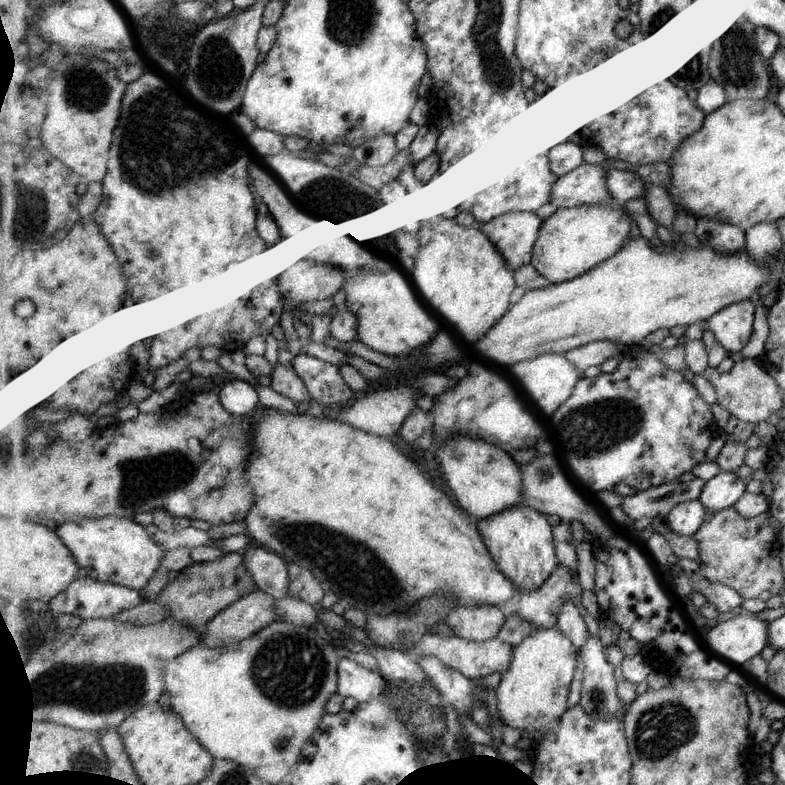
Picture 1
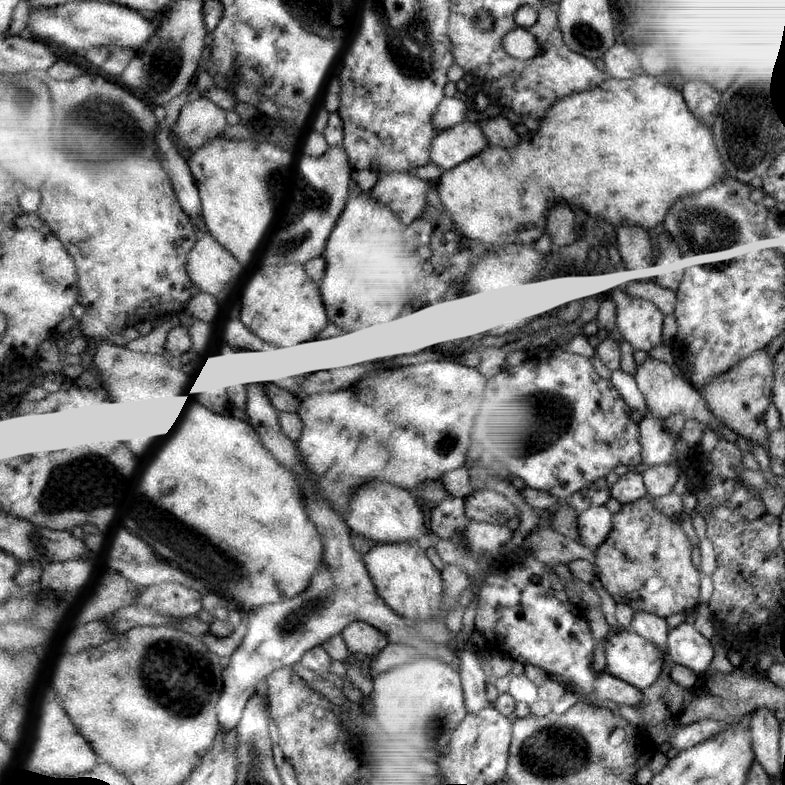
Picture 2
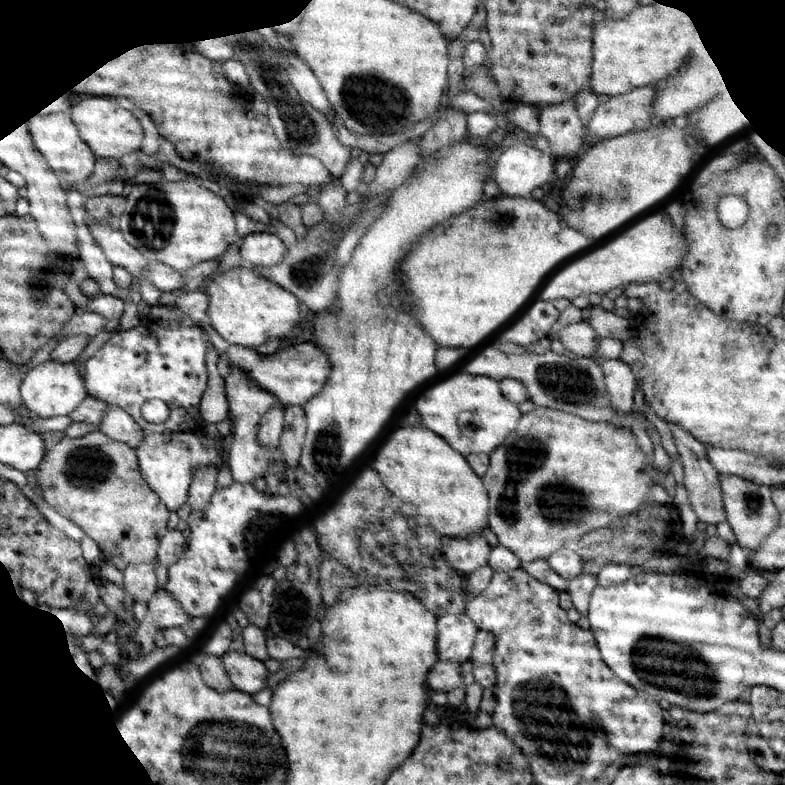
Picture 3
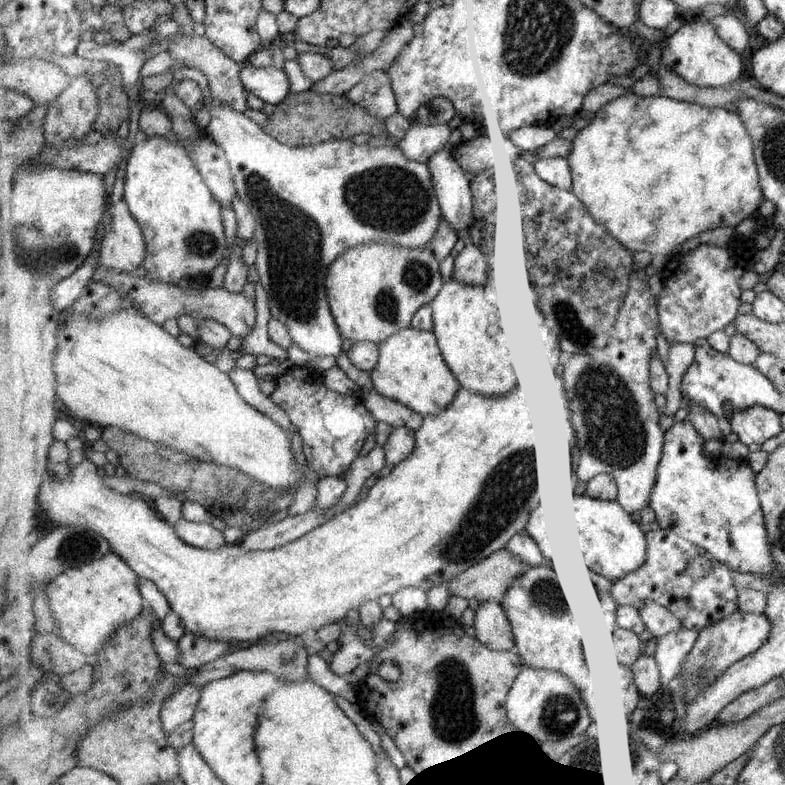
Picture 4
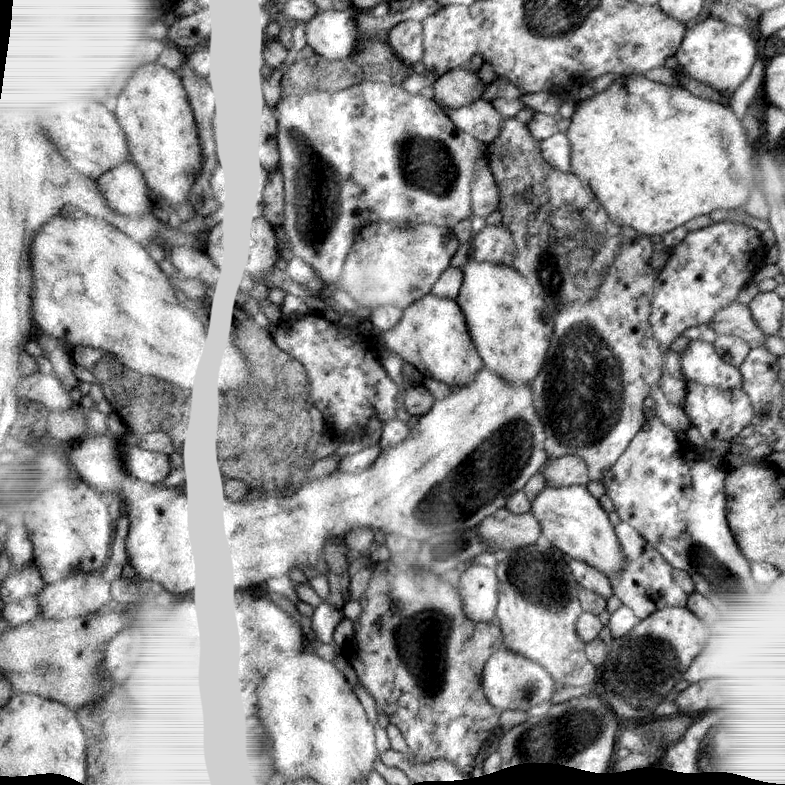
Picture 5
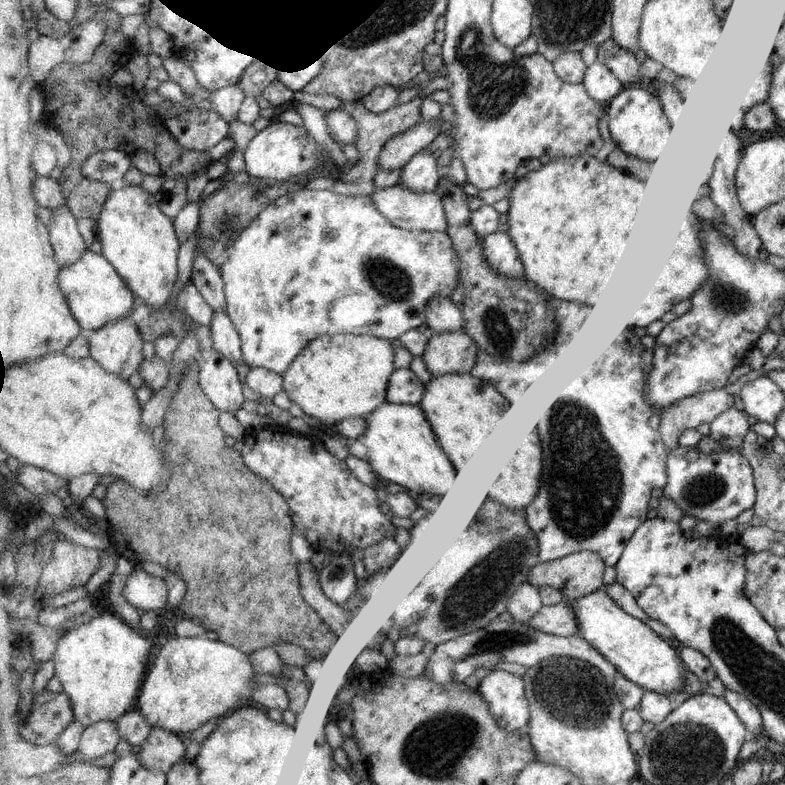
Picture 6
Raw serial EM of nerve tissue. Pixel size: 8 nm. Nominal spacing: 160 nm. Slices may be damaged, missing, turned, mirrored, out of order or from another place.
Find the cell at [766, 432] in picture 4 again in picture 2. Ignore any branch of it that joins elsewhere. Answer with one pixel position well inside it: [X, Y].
[648, 544]

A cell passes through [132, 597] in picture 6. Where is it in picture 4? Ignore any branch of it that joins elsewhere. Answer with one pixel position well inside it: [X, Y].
[206, 537]

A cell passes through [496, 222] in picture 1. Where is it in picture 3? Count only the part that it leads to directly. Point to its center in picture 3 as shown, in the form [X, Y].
[465, 555]

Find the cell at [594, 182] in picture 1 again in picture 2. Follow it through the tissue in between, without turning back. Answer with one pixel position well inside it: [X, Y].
[466, 140]

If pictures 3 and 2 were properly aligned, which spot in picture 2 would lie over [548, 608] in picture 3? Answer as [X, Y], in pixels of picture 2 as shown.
[356, 109]

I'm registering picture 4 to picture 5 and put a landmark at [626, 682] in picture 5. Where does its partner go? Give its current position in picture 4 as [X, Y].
[681, 693]

